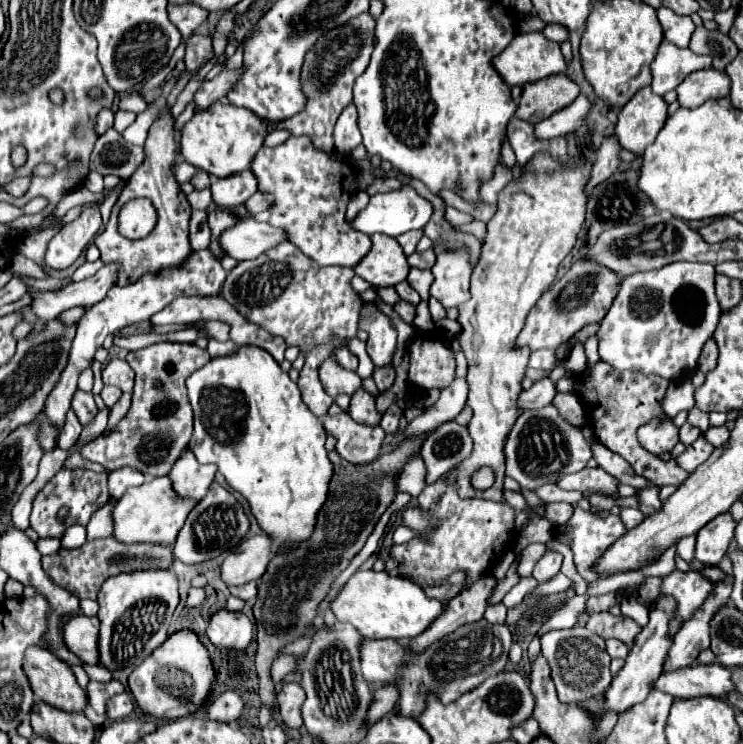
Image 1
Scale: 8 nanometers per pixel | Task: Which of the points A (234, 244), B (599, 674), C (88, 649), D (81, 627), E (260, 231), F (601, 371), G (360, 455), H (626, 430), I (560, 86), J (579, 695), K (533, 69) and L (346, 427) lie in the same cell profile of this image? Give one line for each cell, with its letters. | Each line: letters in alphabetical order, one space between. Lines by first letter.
A E
B J
C D
F H
G L
I
K

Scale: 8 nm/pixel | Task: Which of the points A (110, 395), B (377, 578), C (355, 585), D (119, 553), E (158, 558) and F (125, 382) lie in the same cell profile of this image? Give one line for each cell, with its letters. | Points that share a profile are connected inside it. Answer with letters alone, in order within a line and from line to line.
A
B C
D E
F

